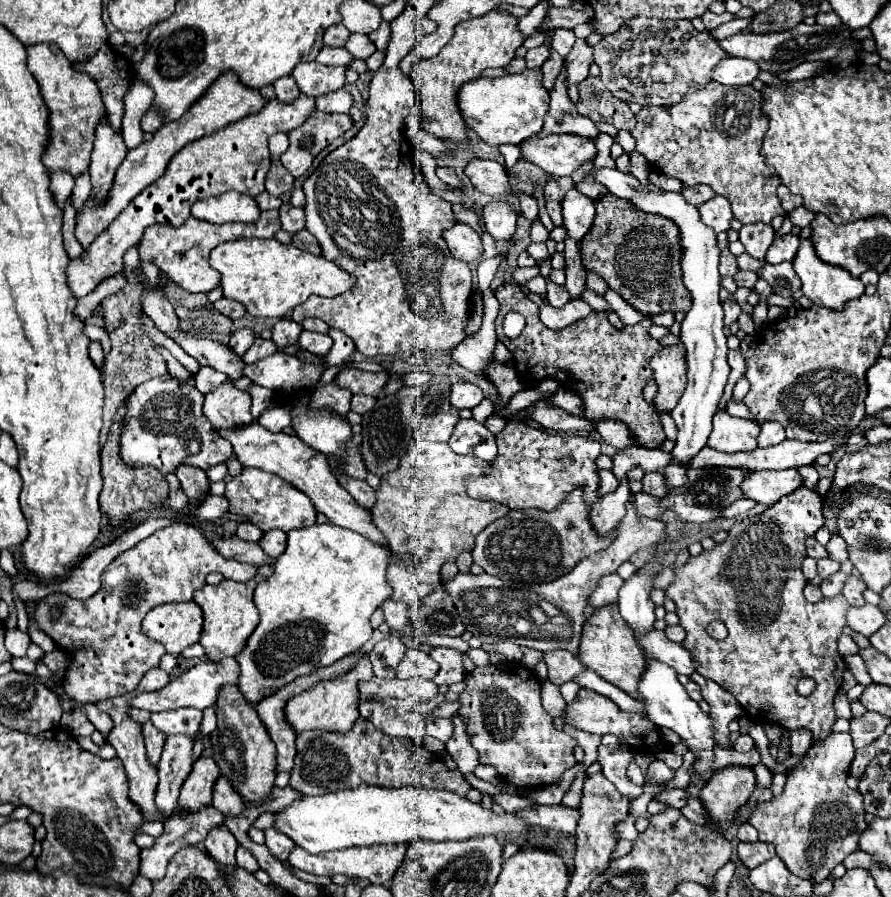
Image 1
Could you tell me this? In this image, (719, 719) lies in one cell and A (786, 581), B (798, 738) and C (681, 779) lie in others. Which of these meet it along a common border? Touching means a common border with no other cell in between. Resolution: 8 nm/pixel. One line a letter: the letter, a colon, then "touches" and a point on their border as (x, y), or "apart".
A: touches (724, 689)
B: apart
C: apart

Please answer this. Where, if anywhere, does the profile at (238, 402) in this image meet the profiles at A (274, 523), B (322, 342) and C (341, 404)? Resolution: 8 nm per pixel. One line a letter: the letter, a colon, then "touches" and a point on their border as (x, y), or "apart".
A: apart
B: apart
C: apart

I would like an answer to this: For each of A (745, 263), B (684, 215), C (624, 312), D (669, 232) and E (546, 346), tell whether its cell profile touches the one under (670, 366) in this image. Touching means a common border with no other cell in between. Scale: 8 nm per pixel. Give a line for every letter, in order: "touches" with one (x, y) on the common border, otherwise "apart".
A: apart
B: touches (682, 392)
C: apart
D: apart
E: touches (659, 421)

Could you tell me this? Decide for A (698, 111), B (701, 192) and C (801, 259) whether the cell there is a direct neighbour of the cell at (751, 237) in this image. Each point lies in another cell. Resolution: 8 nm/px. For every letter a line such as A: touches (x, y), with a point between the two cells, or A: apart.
A: touches (756, 222)
B: apart
C: apart

